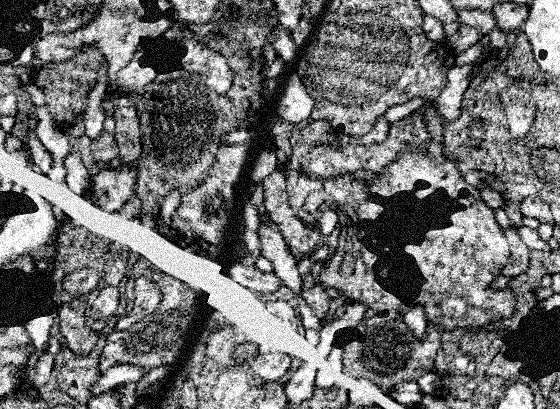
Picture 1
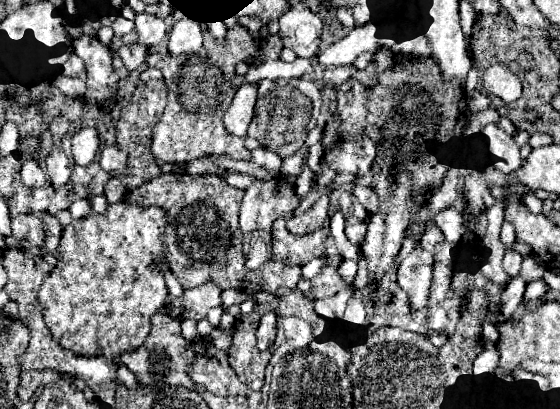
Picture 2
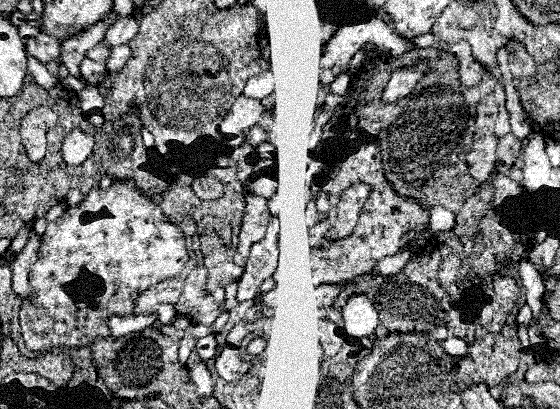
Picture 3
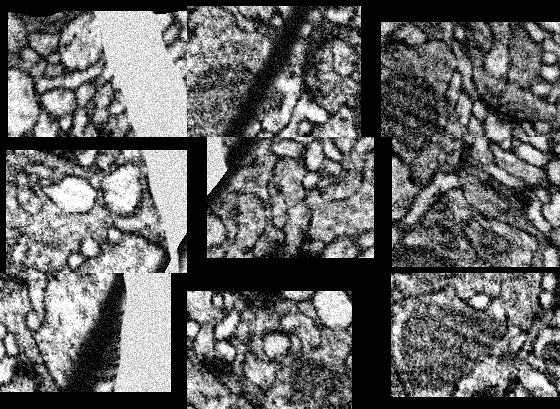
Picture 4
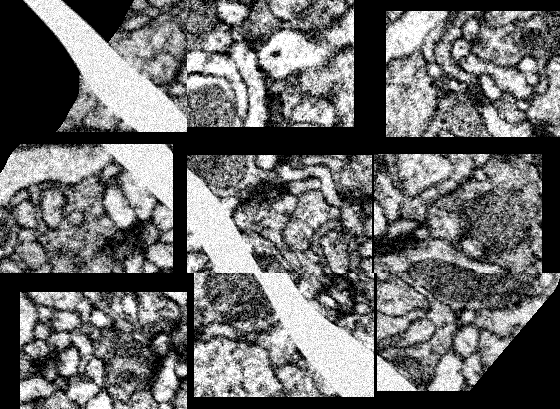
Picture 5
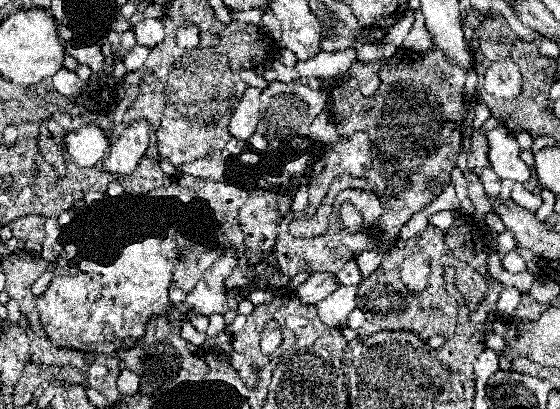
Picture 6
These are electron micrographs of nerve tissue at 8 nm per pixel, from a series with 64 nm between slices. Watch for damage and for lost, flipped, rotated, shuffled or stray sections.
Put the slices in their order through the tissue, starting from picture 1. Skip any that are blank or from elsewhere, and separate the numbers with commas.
1, 3, 4, 6, 2, 5

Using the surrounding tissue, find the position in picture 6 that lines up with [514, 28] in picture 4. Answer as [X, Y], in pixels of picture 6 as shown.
[524, 45]

